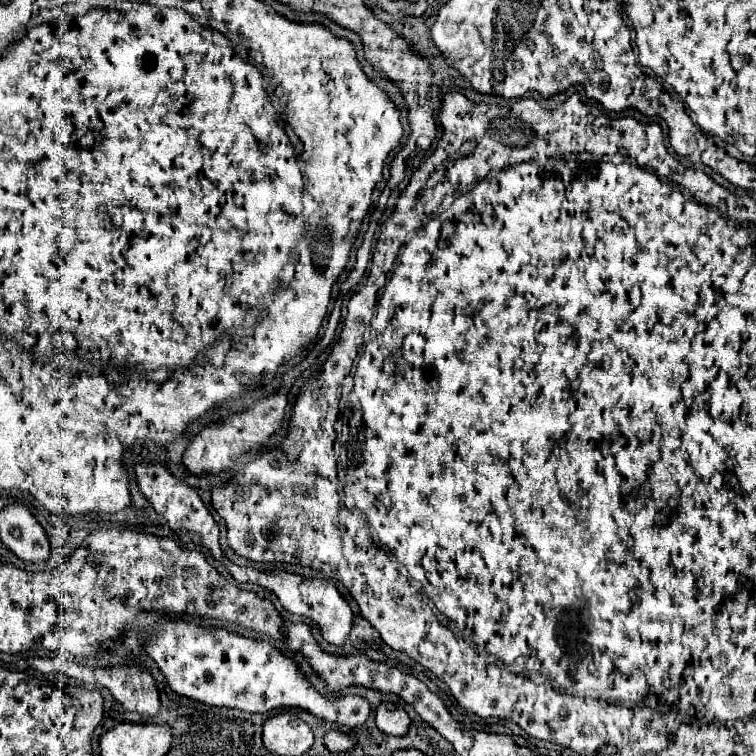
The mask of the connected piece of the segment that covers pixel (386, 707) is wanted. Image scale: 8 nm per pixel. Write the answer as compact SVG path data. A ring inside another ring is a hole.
M381 703L375 713L375 723L385 735L395 735L403 737L409 733L411 719L401 707L393 707L389 703Z

